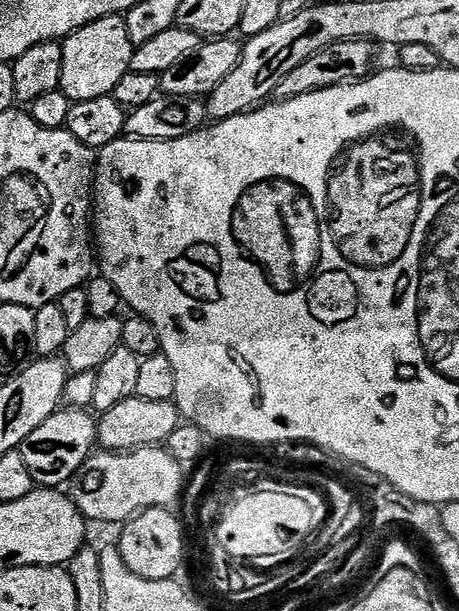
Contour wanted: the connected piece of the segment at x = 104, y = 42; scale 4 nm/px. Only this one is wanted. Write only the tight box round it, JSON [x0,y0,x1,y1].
[60,16,135,102]

